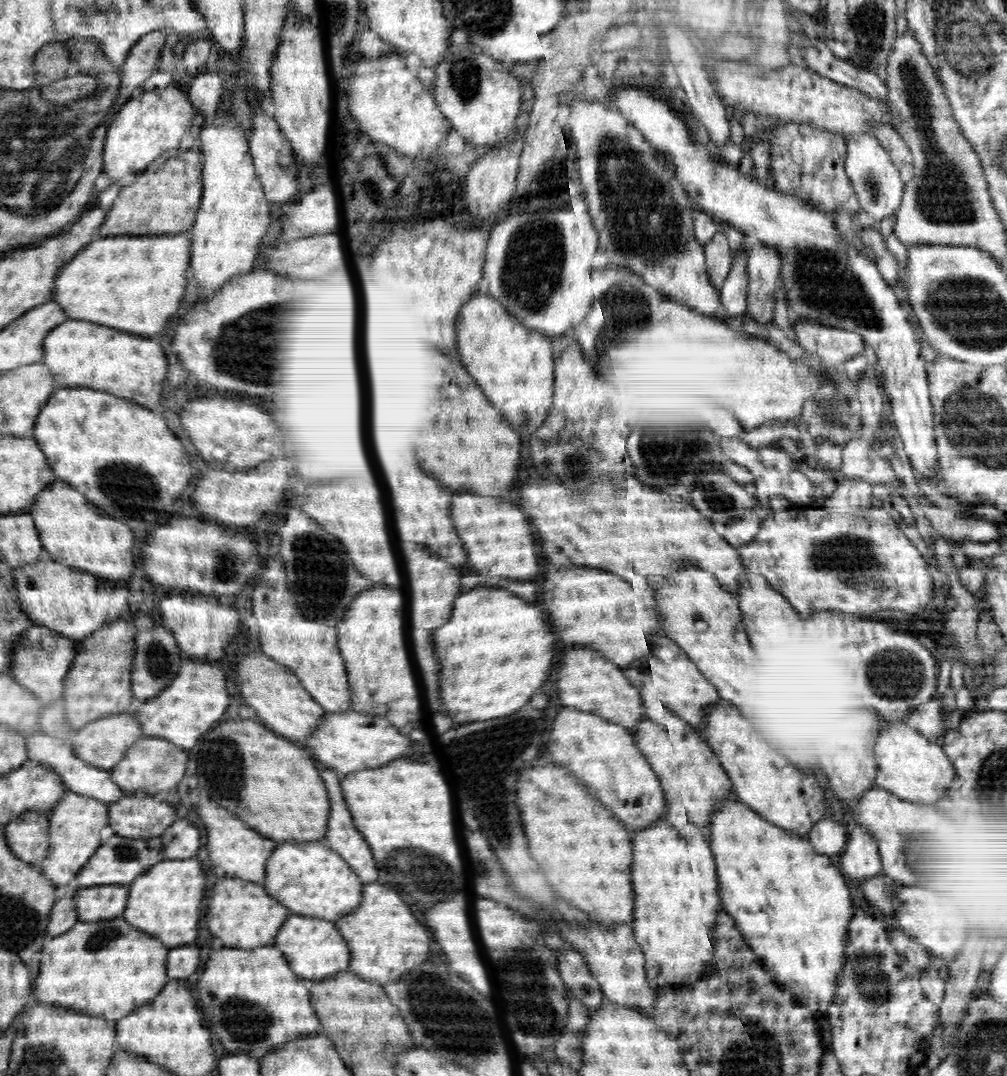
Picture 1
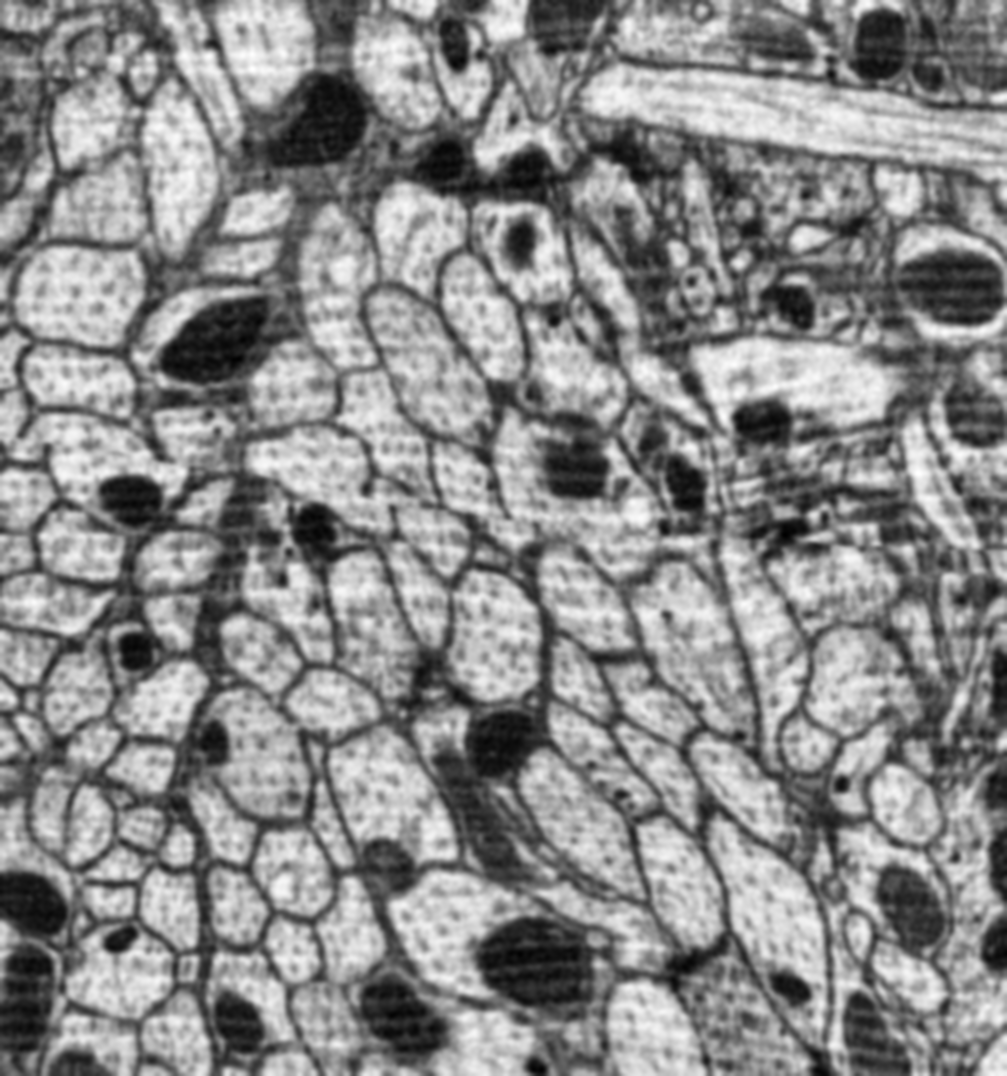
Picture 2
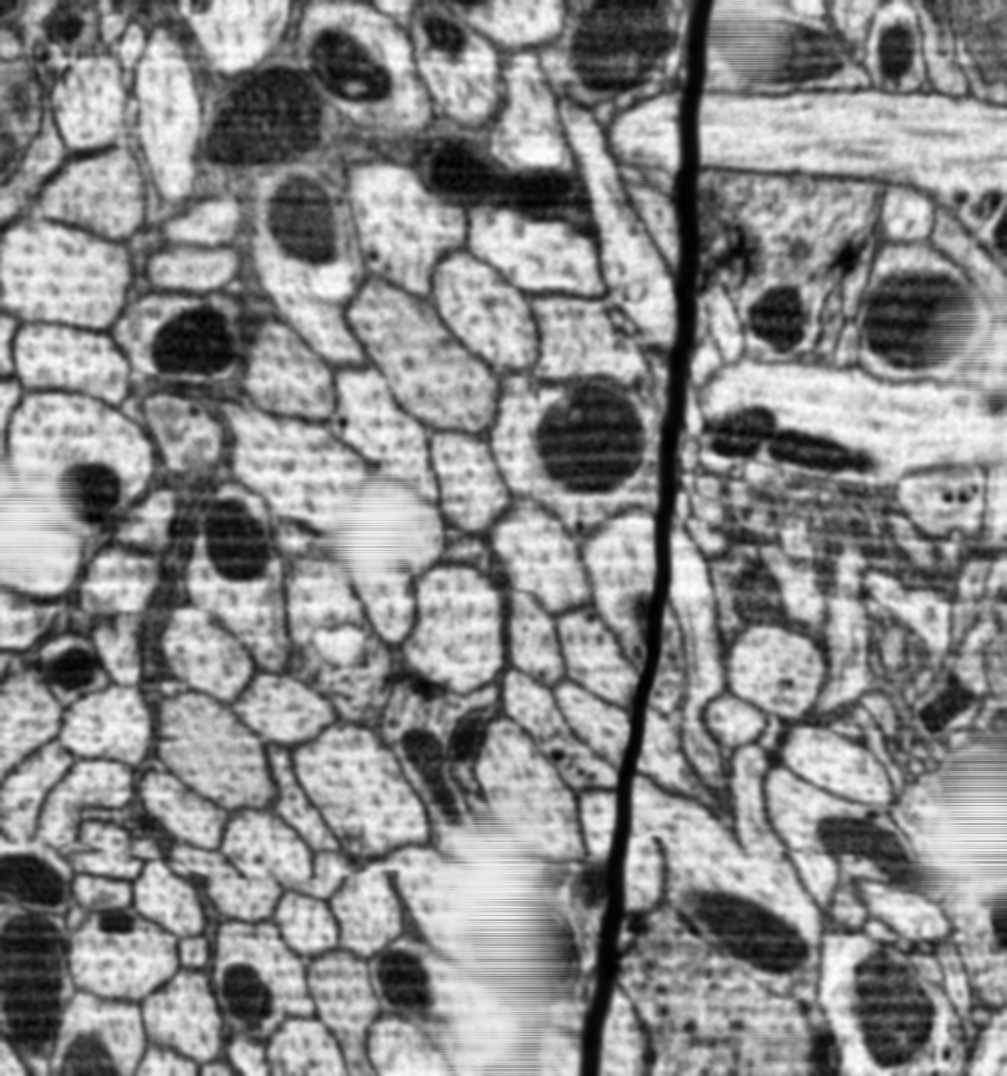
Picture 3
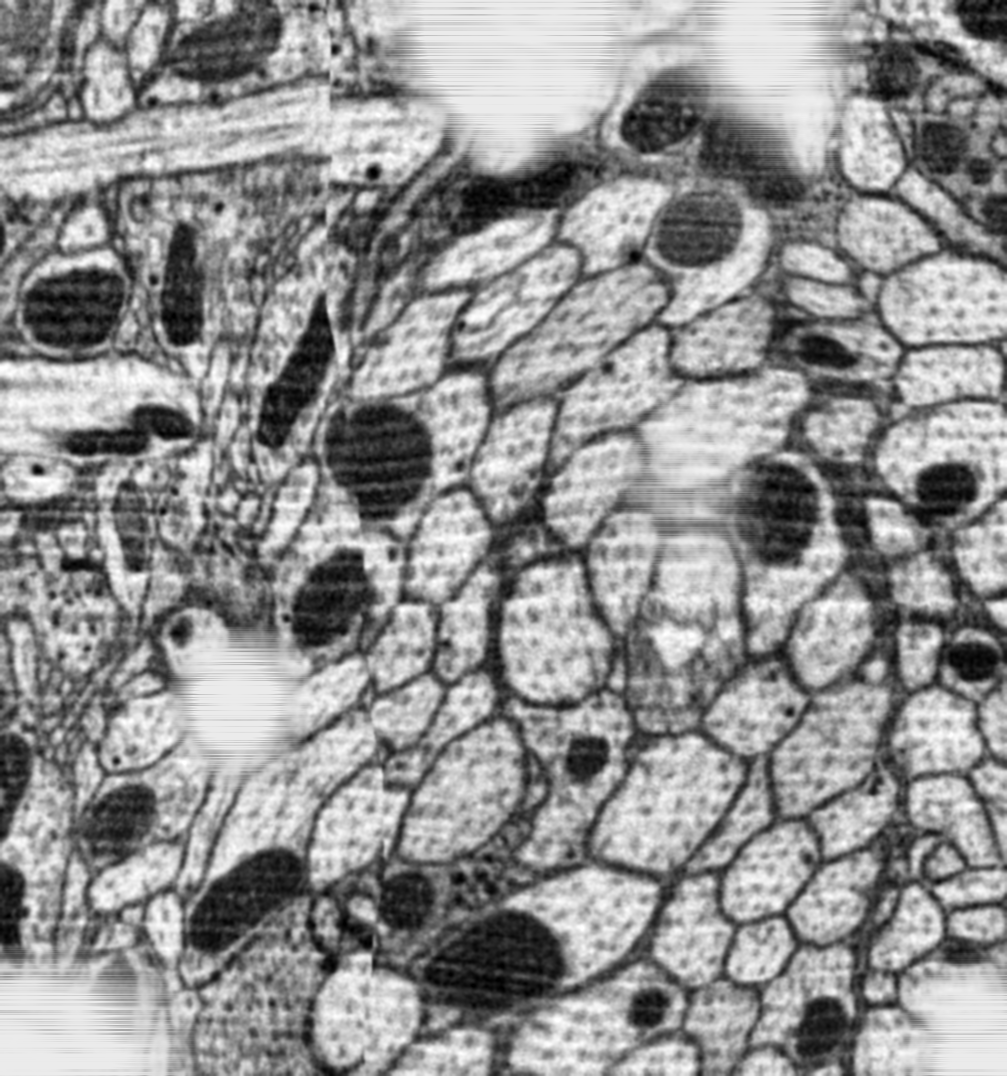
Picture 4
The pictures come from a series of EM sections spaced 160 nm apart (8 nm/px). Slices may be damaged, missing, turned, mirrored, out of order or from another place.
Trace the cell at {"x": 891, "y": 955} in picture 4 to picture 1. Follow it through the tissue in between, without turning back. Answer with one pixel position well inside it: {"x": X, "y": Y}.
{"x": 166, "y": 899}

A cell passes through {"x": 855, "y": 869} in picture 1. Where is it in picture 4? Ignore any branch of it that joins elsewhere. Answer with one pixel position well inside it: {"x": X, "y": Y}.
{"x": 163, "y": 918}

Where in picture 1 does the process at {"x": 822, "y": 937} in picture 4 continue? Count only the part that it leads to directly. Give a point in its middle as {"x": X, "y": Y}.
{"x": 238, "y": 911}

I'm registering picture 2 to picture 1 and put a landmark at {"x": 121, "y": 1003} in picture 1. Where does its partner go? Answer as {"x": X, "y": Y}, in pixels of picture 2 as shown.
{"x": 150, "y": 999}

